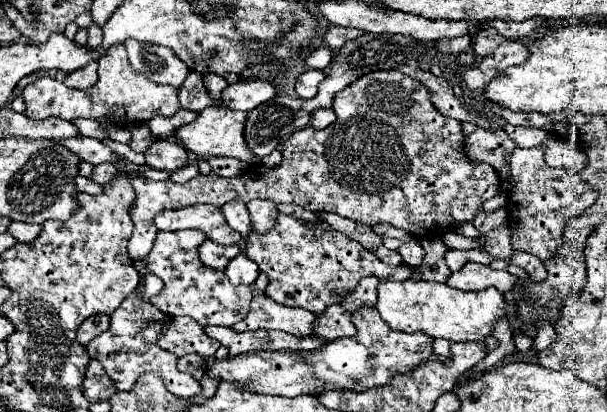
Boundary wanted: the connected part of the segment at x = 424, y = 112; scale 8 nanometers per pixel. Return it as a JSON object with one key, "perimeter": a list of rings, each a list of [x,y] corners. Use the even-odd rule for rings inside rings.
{"perimeter":[[[374,71],[358,77],[354,83],[344,87],[334,97],[334,113],[336,121],[322,131],[316,129],[300,129],[288,137],[282,145],[282,163],[274,169],[264,165],[252,165],[240,177],[216,177],[216,175],[198,175],[188,183],[174,181],[148,181],[142,175],[132,173],[132,187],[136,191],[136,201],[130,211],[134,221],[134,233],[128,243],[128,253],[134,261],[146,257],[154,243],[154,215],[164,209],[180,209],[198,203],[210,203],[222,207],[228,201],[252,201],[252,199],[268,199],[274,203],[294,203],[308,211],[328,211],[340,217],[348,217],[354,221],[364,221],[366,225],[388,223],[416,239],[424,239],[428,235],[440,237],[448,231],[454,221],[472,221],[474,215],[482,209],[482,203],[500,191],[500,177],[490,165],[472,165],[460,157],[460,145],[464,143],[464,135],[460,133],[460,123],[450,117],[440,115],[430,103],[430,93],[416,79],[400,73],[400,71]]]}

